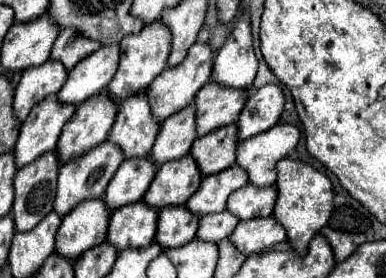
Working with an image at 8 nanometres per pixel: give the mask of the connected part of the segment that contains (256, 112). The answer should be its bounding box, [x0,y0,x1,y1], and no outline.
[237,85,283,141]

